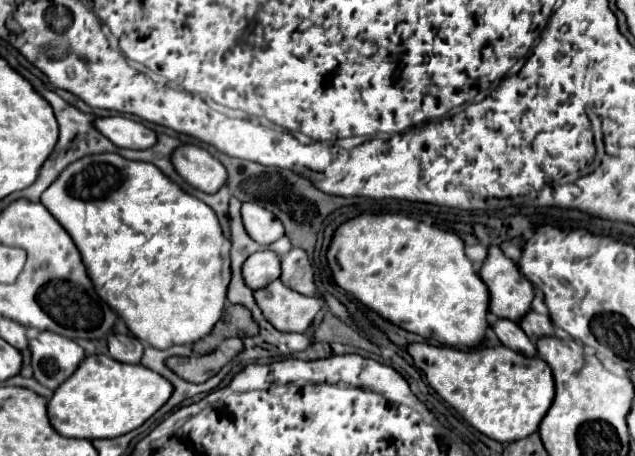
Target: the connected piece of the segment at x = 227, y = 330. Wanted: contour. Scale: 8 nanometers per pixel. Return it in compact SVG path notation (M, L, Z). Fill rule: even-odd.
M227 304L223 314L225 316L215 324L215 328L211 330L211 334L193 344L193 352L197 352L197 354L209 354L225 338L231 338L231 336L247 338L247 336L255 336L259 332L259 326L253 322L251 312L247 308L243 308L241 304Z

